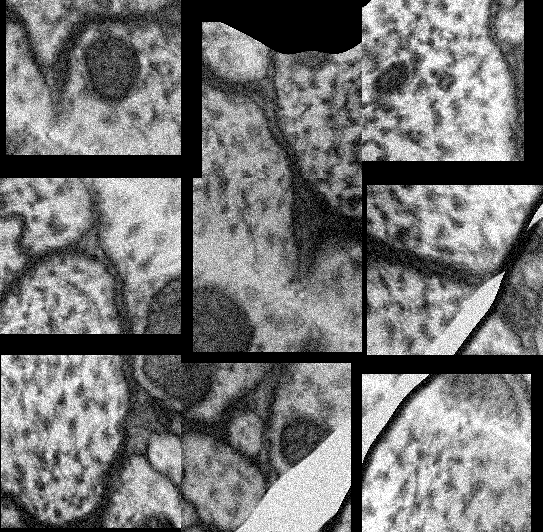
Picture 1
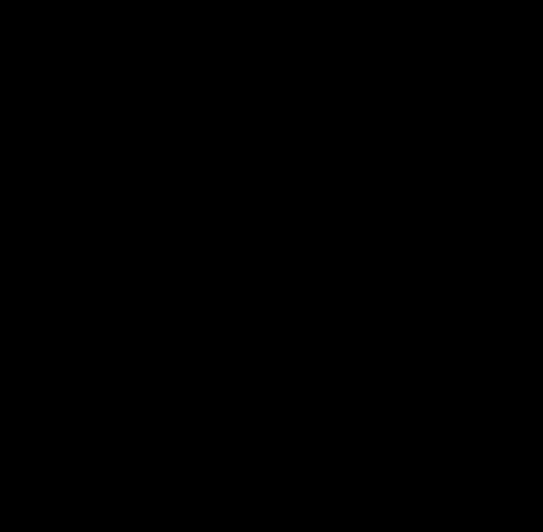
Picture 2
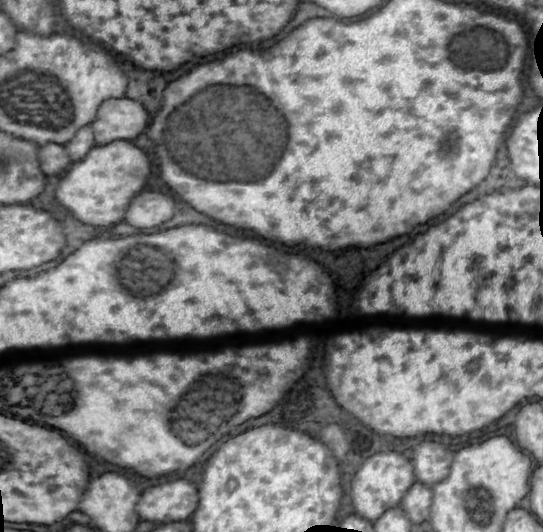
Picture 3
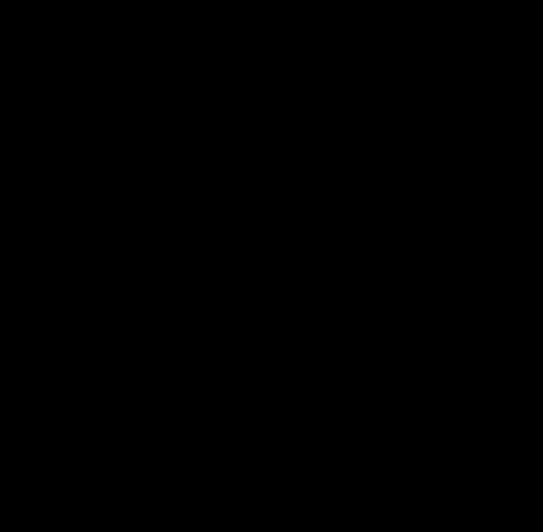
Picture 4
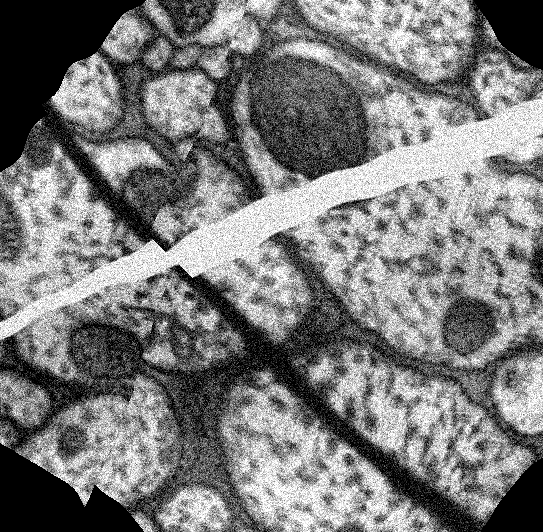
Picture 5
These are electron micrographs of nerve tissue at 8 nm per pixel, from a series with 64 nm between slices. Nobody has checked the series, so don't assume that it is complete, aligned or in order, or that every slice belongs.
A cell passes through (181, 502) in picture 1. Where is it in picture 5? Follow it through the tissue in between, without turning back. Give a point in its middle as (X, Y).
(187, 57)

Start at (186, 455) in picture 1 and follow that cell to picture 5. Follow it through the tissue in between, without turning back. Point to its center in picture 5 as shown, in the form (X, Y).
(172, 104)

